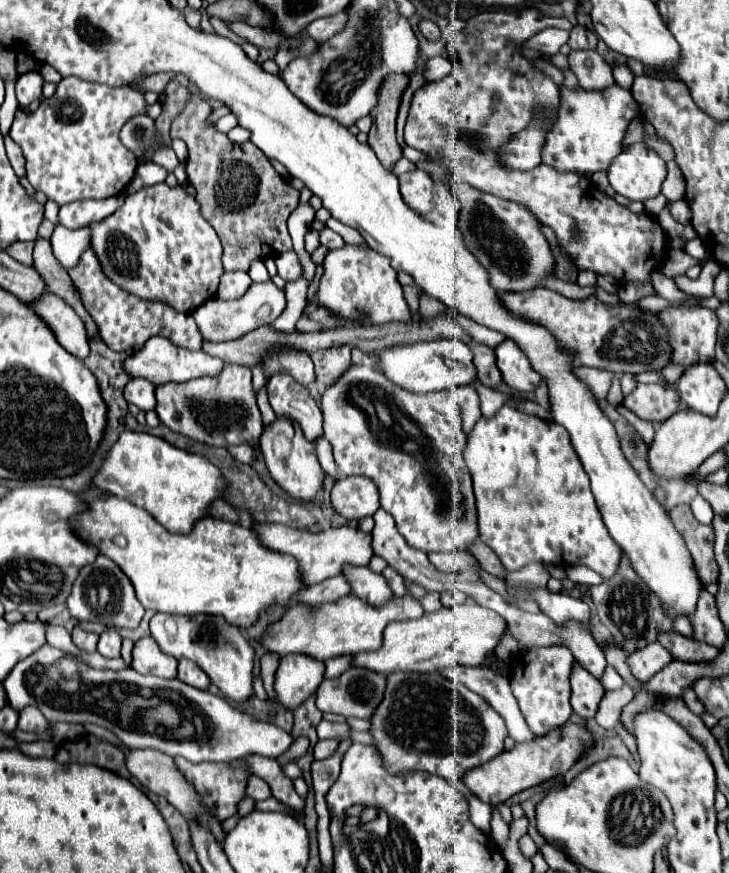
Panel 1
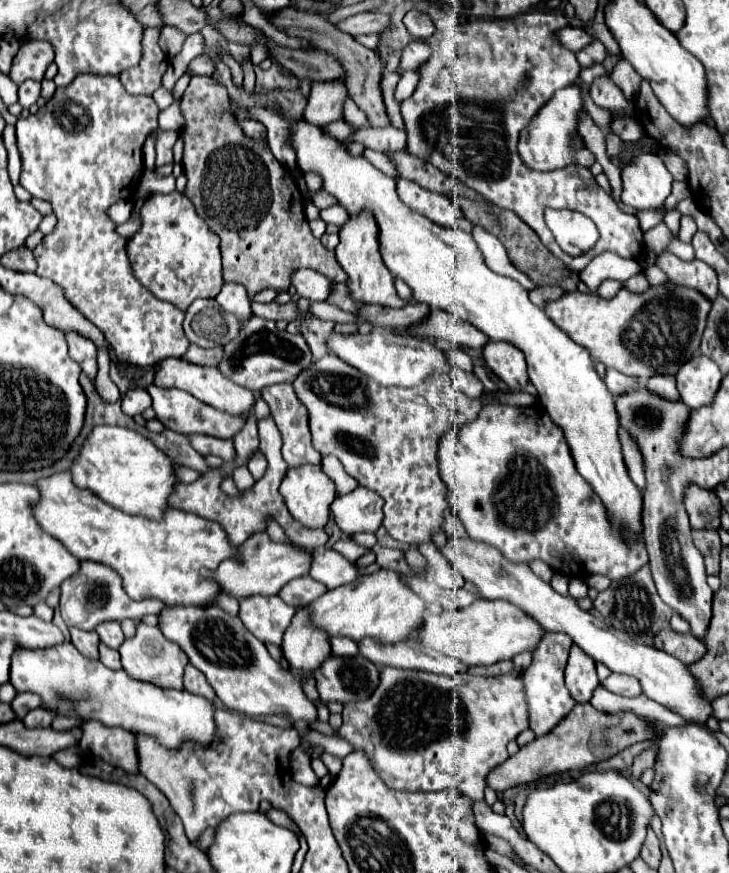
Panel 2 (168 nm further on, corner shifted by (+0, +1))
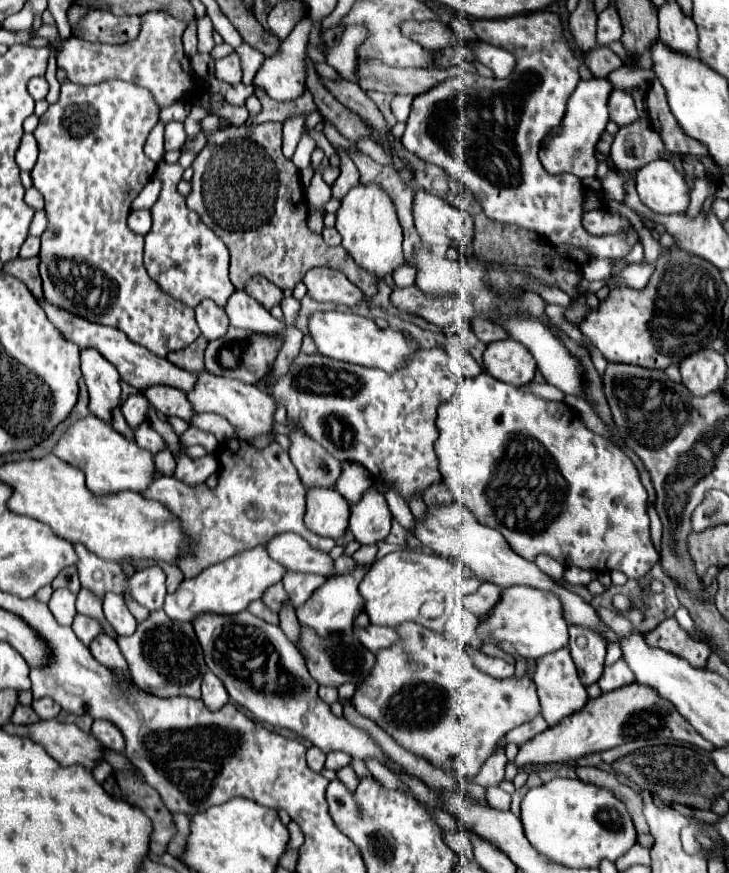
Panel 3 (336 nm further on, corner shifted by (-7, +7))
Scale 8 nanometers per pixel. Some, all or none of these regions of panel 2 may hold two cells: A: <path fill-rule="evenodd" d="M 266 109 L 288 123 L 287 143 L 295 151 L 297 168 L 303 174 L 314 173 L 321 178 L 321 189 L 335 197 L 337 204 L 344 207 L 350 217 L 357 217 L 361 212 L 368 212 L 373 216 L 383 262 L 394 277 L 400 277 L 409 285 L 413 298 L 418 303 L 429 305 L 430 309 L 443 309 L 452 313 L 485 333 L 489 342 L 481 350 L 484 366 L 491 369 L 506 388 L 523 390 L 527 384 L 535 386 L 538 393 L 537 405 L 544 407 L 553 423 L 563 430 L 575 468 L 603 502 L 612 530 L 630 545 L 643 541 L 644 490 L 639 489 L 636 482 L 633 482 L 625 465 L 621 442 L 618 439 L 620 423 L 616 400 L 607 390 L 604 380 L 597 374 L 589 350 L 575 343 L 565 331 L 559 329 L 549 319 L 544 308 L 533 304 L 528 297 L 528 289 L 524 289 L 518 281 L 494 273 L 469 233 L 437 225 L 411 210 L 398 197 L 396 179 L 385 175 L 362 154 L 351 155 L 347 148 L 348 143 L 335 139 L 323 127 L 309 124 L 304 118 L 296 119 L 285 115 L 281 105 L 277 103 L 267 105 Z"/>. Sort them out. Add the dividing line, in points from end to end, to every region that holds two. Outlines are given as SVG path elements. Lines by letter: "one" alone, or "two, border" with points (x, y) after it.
A: two, border (489, 340), (504, 340), (513, 344), (523, 354), (530, 383)

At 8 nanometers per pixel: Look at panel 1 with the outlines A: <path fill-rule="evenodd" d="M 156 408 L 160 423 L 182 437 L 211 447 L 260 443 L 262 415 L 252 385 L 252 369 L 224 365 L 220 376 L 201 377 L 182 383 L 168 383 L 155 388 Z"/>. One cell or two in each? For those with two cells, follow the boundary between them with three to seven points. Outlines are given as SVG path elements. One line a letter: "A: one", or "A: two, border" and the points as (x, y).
A: one

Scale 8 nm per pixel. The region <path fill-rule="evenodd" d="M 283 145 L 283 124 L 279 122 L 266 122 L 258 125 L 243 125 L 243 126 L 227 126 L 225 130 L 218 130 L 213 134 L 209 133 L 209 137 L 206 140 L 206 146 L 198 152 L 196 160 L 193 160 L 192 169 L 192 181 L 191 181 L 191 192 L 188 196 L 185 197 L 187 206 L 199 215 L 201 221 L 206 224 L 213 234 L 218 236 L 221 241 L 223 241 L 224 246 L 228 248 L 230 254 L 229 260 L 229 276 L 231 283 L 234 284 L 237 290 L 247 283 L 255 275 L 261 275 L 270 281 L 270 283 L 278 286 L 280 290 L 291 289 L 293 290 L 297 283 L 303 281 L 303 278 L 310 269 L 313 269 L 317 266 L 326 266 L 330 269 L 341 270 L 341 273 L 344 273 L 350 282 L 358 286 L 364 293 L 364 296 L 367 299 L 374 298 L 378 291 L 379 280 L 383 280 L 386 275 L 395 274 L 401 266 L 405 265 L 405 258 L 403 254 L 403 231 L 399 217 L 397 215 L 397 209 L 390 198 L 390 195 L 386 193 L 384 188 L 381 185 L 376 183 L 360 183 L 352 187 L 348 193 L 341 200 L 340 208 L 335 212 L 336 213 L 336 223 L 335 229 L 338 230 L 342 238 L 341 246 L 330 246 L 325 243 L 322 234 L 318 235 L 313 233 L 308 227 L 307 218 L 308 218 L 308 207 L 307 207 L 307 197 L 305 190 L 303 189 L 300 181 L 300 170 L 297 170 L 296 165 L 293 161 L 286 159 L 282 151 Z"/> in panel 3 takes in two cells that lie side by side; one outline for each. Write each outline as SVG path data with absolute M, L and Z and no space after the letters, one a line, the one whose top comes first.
M282 123L227 126L225 130L209 133L206 146L198 152L196 160L193 160L192 190L185 197L186 204L228 248L231 283L239 290L251 277L261 275L280 290L293 290L310 269L326 266L341 270L350 282L362 290L366 300L374 298L378 291L379 278L359 267L343 246L327 245L322 234L315 234L308 228L306 222L309 210L305 190L300 183L300 170L297 170L293 161L284 157L282 145Z
M358 182L346 193L335 213L335 229L342 238L341 246L356 260L359 267L383 280L386 275L395 274L405 265L403 231L397 209L381 185Z

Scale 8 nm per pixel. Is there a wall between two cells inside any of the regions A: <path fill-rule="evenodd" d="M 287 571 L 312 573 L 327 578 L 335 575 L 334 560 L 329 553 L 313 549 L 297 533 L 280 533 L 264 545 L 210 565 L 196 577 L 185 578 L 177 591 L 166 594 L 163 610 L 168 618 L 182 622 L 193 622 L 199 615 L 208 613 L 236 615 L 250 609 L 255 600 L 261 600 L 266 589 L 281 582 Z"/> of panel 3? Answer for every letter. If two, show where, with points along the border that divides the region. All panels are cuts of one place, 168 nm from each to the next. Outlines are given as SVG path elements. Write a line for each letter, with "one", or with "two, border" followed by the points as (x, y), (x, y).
A: two, border (263, 545), (267, 553), (287, 570)

